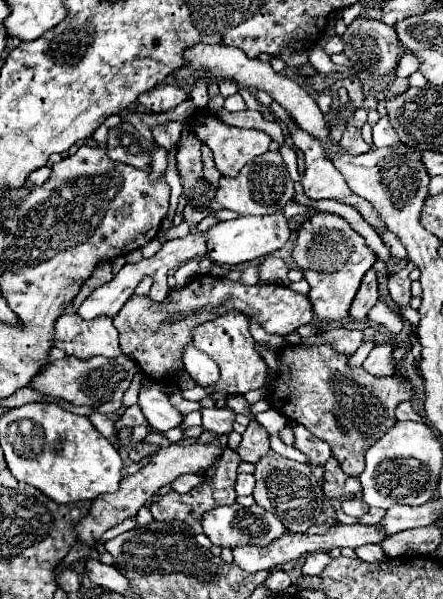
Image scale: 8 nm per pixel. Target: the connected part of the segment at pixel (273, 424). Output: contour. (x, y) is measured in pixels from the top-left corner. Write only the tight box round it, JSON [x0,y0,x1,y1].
[255,409,287,435]

